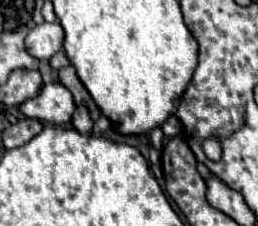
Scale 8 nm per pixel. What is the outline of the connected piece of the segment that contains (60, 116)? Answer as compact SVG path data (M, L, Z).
M53 82L53 84L45 84L35 98L21 102L17 110L27 118L35 118L53 126L63 126L69 124L75 112L75 104L71 92L63 84Z

